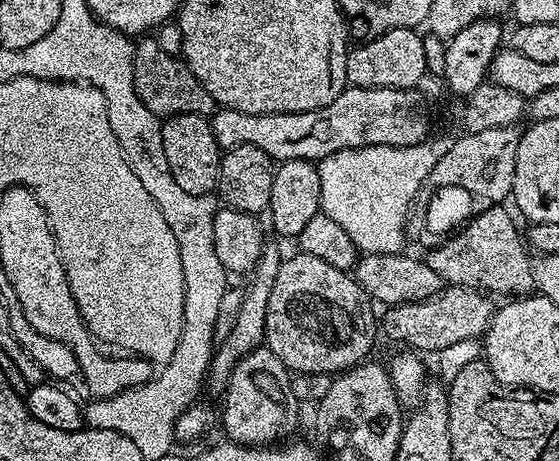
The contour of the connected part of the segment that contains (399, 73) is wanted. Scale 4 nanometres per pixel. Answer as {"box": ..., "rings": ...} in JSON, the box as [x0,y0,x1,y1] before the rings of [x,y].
{"box":[347,26,427,90],"rings":[[[406,26],[393,28],[376,38],[364,41],[359,47],[348,49],[347,80],[361,88],[397,88],[413,90],[427,74],[427,46],[418,29]]]}

